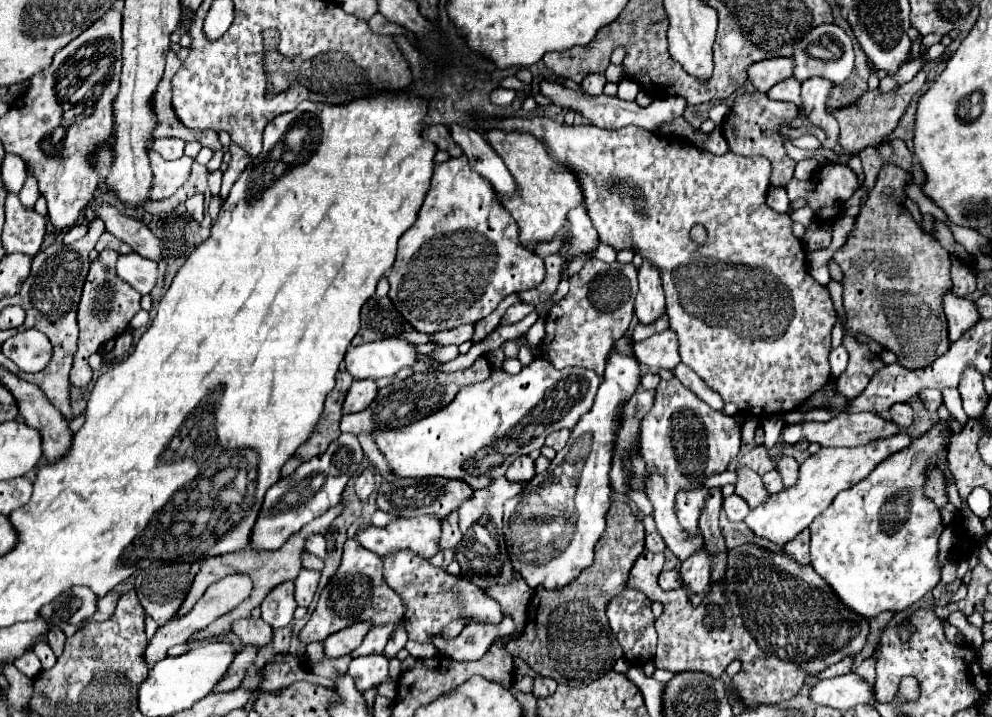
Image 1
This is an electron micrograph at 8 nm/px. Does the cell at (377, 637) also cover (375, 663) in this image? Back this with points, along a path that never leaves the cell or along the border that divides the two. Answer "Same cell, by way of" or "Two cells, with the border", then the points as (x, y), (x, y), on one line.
Two cells, with the border (353, 658), (367, 656), (373, 653), (384, 653)

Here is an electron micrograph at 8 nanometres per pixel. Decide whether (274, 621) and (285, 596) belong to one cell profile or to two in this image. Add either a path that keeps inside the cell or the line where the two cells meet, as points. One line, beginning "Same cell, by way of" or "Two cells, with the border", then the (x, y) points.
Same cell, by way of (283, 611)

